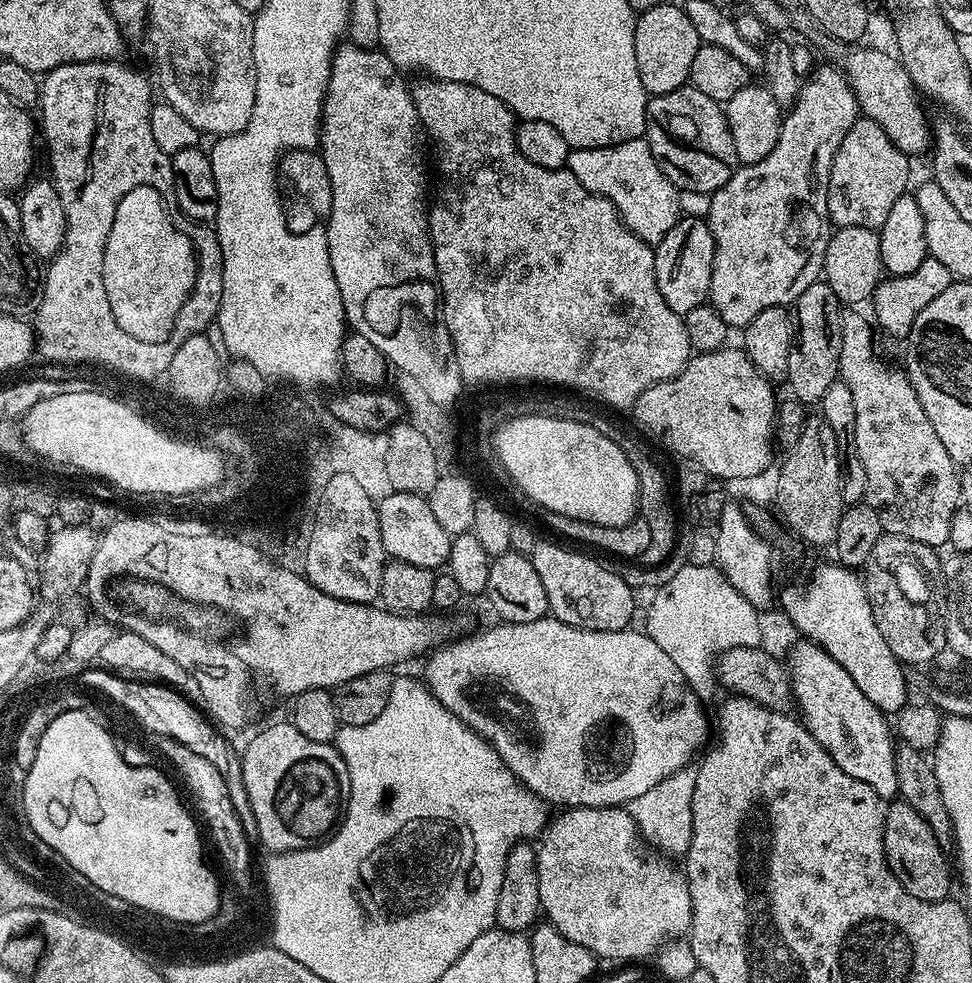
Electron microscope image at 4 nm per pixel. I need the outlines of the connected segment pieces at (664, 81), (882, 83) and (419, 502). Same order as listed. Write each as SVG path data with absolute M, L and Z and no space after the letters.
M662 2L639 13L634 30L634 58L638 62L638 78L642 78L642 86L649 97L670 94L670 90L685 87L689 83L694 54L698 54L700 46L698 30L694 30L679 3Z
M828 42L824 52L828 56L840 56L843 52L848 52L844 56L842 71L848 79L852 93L856 96L861 113L867 119L878 122L878 126L886 130L886 138L890 138L890 142L894 142L894 146L905 156L915 158L923 152L925 155L931 149L934 136L930 131L930 124L928 128L928 116L920 105L921 97L910 74L902 67L895 55L887 56L876 48L860 47L864 46L852 46L846 51L845 45Z
M392 492L376 505L378 526L382 534L382 546L385 553L393 560L410 562L410 566L422 566L440 570L447 565L452 537L442 525L434 519L425 497L405 492Z

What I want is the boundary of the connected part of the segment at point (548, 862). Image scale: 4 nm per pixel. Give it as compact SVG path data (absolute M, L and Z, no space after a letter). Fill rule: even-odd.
M623 807L615 808L568 808L560 817L553 819L551 823L545 827L542 833L544 841L538 844L536 848L536 869L538 870L538 894L540 895L540 907L543 915L546 917L547 923L553 924L555 928L566 938L570 938L570 942L578 942L578 946L586 946L586 950L590 950L593 956L604 960L622 960L620 962L636 962L639 956L648 956L657 951L665 942L671 941L673 938L684 938L689 935L692 926L692 898L688 889L688 881L681 869L676 868L667 859L661 858L659 855L648 856L644 860L642 853L636 849L636 840L638 841L638 829L636 821L631 811L625 810Z

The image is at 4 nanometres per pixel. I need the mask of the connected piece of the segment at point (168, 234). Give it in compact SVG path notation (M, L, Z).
M138 186L119 200L103 254L103 285L114 320L138 341L171 339L182 303L196 281L197 262L187 233L178 228L153 187Z

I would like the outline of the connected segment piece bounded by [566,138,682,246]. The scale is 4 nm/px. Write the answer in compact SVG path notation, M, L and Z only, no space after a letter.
M647 139L627 140L605 148L571 149L566 167L586 190L609 200L624 219L625 226L648 244L660 244L682 218L681 193L662 174Z

